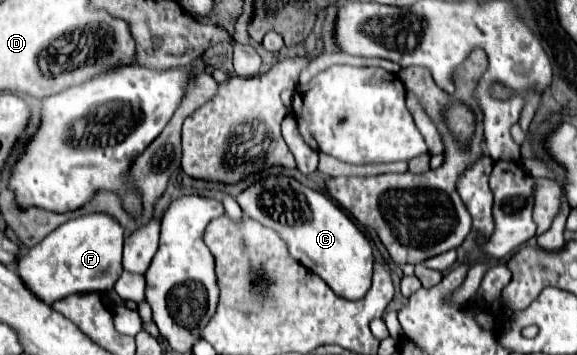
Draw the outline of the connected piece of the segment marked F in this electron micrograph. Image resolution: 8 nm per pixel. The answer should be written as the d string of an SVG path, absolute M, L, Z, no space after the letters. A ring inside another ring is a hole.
M93 212L67 220L19 260L17 274L47 304L75 292L107 292L123 272L123 226L109 214Z

